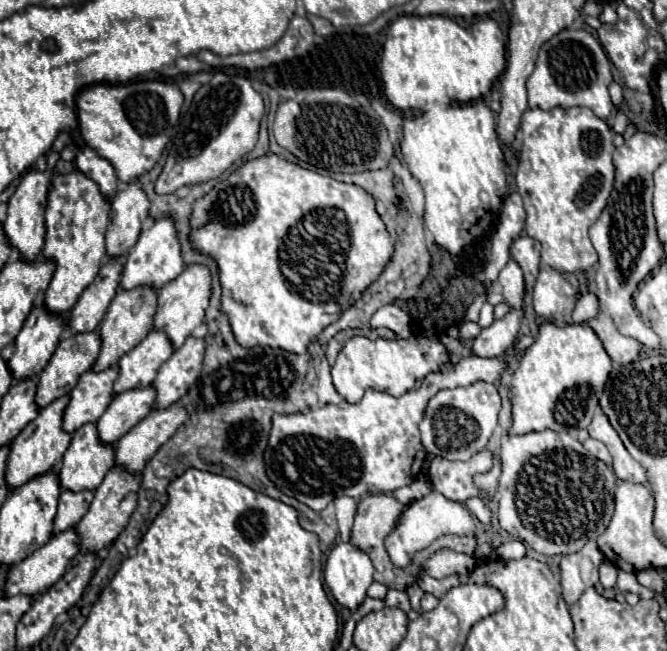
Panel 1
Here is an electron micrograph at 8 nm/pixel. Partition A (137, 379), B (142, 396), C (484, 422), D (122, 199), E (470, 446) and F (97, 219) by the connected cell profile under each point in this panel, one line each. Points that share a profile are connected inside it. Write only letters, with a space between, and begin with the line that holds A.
A
B
C E
D
F

